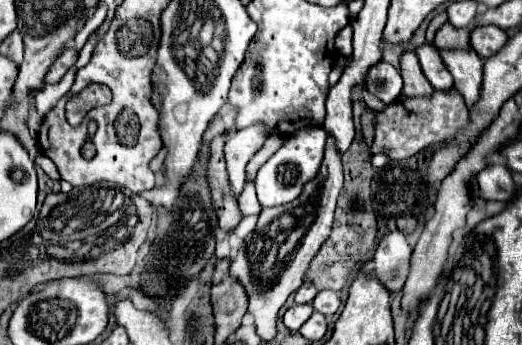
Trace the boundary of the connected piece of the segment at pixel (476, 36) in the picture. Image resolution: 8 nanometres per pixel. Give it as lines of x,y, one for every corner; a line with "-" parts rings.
480,25
470,31
470,47
482,57
488,59
498,53
506,43
506,33
496,25

